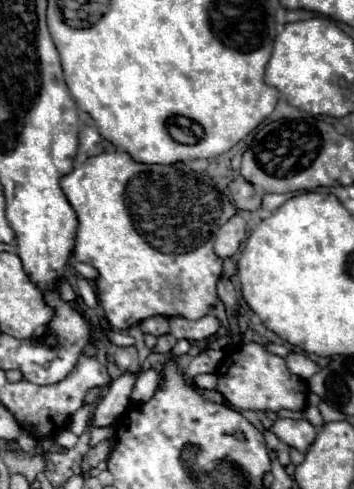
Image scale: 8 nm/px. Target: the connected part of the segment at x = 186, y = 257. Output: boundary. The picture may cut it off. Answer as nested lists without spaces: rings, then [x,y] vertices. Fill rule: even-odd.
[[[104,152],[104,154],[98,154],[98,156],[92,156],[88,158],[80,168],[76,168],[74,172],[70,172],[68,176],[64,176],[60,180],[60,186],[68,198],[68,202],[72,204],[72,208],[76,210],[78,227],[76,232],[74,258],[78,262],[86,262],[86,264],[92,264],[100,276],[96,278],[96,290],[98,290],[98,300],[104,308],[104,314],[106,314],[106,320],[110,322],[110,326],[114,330],[128,330],[130,326],[134,326],[136,322],[144,320],[144,318],[150,318],[150,316],[166,316],[166,318],[172,318],[172,316],[184,316],[184,318],[190,318],[190,320],[198,320],[202,316],[208,314],[208,310],[218,302],[218,296],[216,296],[216,284],[222,276],[222,258],[218,258],[214,254],[214,238],[216,238],[216,232],[218,228],[228,222],[228,218],[234,216],[234,206],[216,190],[216,186],[208,180],[208,178],[198,178],[196,174],[192,172],[184,172],[182,168],[174,168],[174,166],[160,166],[160,164],[154,164],[154,166],[148,166],[148,164],[138,164],[134,162],[126,152]],[[164,286],[170,286],[172,292],[174,292],[174,300],[172,300],[172,294],[168,290],[164,290],[164,298],[162,298],[162,288]]]

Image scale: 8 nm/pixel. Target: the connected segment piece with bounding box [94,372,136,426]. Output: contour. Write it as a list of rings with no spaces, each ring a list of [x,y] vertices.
[[[124,372],[120,378],[112,380],[108,392],[96,404],[94,410],[94,424],[96,426],[112,426],[118,416],[122,416],[130,404],[130,394],[136,382],[136,374]]]

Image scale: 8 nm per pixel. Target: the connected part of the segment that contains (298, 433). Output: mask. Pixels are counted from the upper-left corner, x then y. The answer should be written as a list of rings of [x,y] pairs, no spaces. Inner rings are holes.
[[[278,418],[272,426],[272,432],[286,442],[288,446],[294,446],[300,452],[306,452],[312,440],[316,438],[316,428],[308,420],[288,420],[288,418]]]

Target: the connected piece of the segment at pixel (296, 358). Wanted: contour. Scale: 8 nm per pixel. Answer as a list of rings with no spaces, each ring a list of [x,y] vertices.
[[[288,352],[288,356],[284,358],[286,364],[288,364],[288,370],[300,378],[310,378],[312,374],[318,372],[318,366],[306,356],[306,354],[300,354],[300,352]]]

